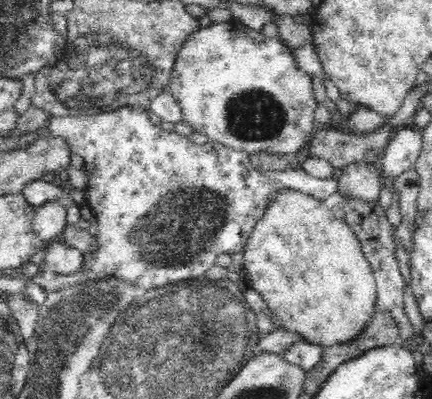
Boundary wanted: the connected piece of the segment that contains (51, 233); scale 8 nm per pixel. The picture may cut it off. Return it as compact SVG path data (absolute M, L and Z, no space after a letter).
M49 203L40 207L33 224L38 240L46 246L53 241L59 241L67 226L66 216L68 216L68 210L60 203Z

